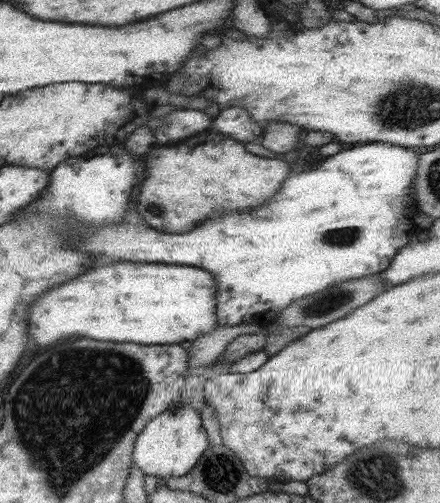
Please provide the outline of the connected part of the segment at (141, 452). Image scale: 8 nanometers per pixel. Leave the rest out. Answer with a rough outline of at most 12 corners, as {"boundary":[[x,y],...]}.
{"boundary":[[181,405],[148,421],[131,461],[160,482],[186,475],[209,446]]}

